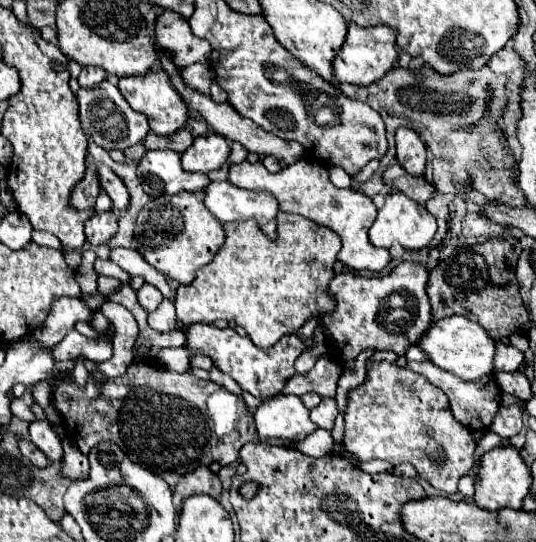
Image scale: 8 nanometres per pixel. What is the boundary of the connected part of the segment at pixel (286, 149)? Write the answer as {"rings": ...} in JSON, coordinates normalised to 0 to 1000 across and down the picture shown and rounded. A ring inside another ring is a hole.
{"rings":[[[297,92],[297,103],[300,103],[300,114],[304,114],[308,133],[319,140],[323,159],[326,159],[330,170],[341,177],[341,185],[349,188],[349,196],[353,196],[356,203],[371,207],[371,210],[382,218],[382,225],[390,229],[390,236],[397,236],[405,247],[416,247],[420,255],[427,255],[427,258],[435,258],[435,262],[446,262],[461,280],[472,280],[472,284],[479,284],[483,292],[491,292],[491,288],[509,288],[509,292],[532,299],[532,303],[543,303],[543,299],[562,295],[562,288],[569,288],[569,277],[565,277],[565,269],[558,269],[558,262],[513,255],[513,247],[498,247],[491,236],[476,232],[468,221],[446,214],[446,210],[435,203],[431,192],[424,192],[424,188],[420,188],[420,192],[405,192],[405,188],[397,188],[390,177],[379,177],[379,173],[371,173],[371,170],[364,170],[364,166],[345,162],[341,151],[338,151],[338,140],[334,140],[334,125],[330,125],[330,122],[315,111],[315,103],[304,100],[300,92]]]}

